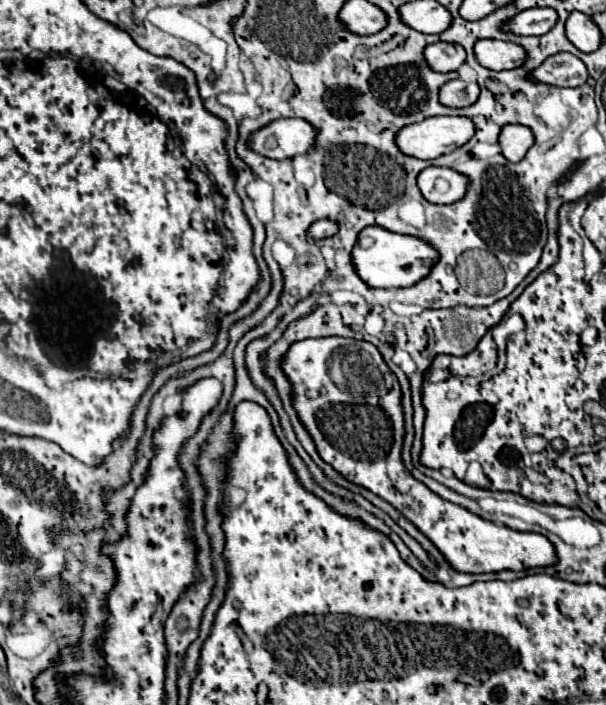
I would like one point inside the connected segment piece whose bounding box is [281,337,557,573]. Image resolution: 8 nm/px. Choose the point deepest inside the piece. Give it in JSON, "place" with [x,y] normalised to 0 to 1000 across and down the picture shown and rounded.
{"place":[776,772]}

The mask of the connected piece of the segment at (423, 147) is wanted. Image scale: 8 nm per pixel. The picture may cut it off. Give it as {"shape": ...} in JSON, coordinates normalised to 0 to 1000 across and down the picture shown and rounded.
{"shape":[[[705,166],[691,174],[658,183],[652,206],[665,220],[688,226],[718,226],[771,203],[784,189],[771,166]]]}

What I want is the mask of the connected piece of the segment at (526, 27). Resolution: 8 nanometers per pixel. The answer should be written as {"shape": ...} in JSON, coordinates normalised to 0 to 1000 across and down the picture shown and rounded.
{"shape":[[[870,13],[856,21],[830,30],[830,44],[850,50],[899,50],[919,30],[913,13]]]}

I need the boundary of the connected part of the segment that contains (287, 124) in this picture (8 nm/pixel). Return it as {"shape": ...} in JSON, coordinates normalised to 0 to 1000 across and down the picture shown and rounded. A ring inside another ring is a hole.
{"shape":[[[454,169],[411,191],[408,209],[444,226],[480,226],[520,203],[520,183],[500,169]]]}

